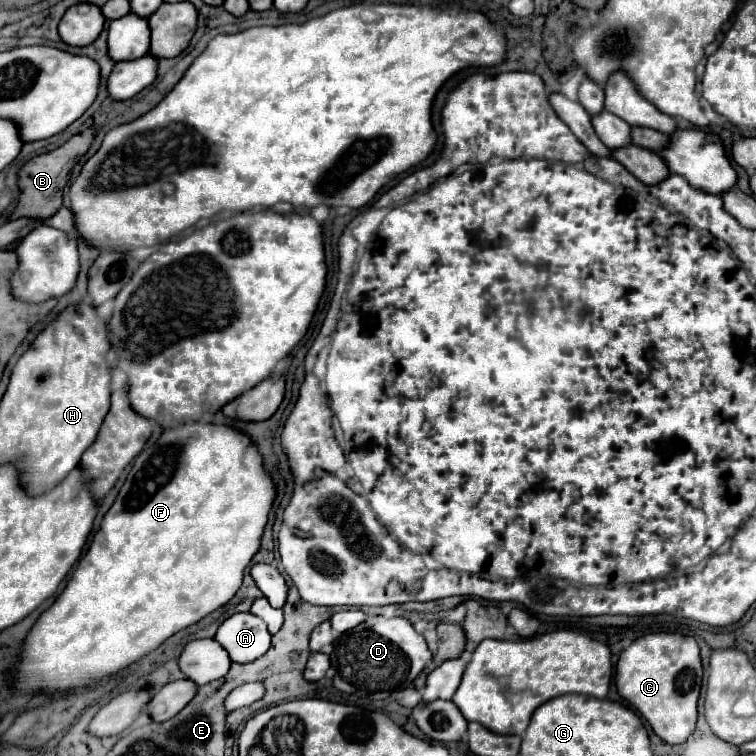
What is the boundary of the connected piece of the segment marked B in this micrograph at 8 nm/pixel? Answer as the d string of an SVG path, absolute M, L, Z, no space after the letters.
M87 128L81 134L73 136L69 142L65 142L63 146L59 146L57 150L51 150L47 154L35 156L33 160L29 160L21 172L19 172L19 186L21 186L21 206L15 208L15 212L11 214L11 220L21 218L21 216L31 216L37 220L45 220L49 216L53 216L61 204L63 204L63 190L71 178L71 172L75 168L75 164L79 162L79 158L91 148L95 138L95 128Z

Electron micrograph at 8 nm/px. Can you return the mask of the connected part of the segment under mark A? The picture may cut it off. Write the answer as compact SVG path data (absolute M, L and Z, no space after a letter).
M251 612L233 614L227 618L219 630L215 640L229 652L233 662L253 662L263 656L271 646L271 634L261 618Z

